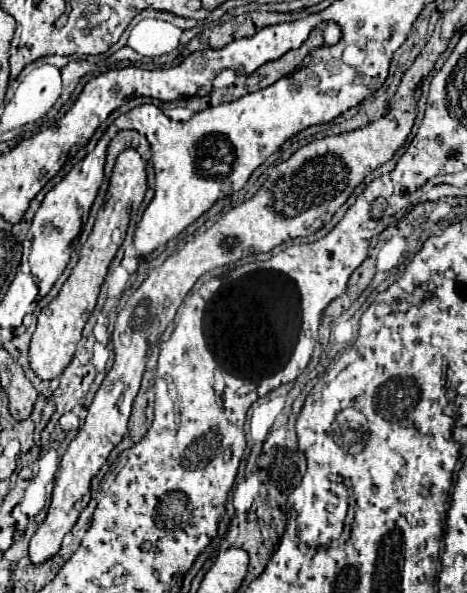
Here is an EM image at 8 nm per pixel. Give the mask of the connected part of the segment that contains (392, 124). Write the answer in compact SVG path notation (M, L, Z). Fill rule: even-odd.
M440 24L436 26L432 38L416 58L416 62L406 70L402 82L390 100L386 114L380 120L374 120L366 128L346 132L340 136L328 136L316 142L310 142L296 150L286 162L274 166L266 184L246 202L234 206L224 214L214 226L206 232L196 234L194 240L186 242L182 250L174 252L162 266L154 268L148 278L134 290L124 308L120 308L118 318L112 330L114 344L114 366L100 384L94 402L88 408L84 426L78 430L78 436L70 442L66 454L62 456L60 468L56 472L52 502L48 508L46 520L38 526L36 534L30 538L30 562L42 564L52 558L64 540L64 536L74 528L80 512L90 502L90 480L106 464L112 448L126 436L128 418L132 402L138 394L140 380L146 366L146 356L154 340L162 336L168 324L174 320L178 306L184 296L196 284L196 280L218 266L226 266L238 258L244 258L254 252L270 252L274 246L298 238L310 236L320 230L334 212L350 198L356 186L384 162L388 162L396 150L406 142L414 118L416 104L420 98L420 84L424 76L434 68L438 56L446 50L448 42L442 40Z

